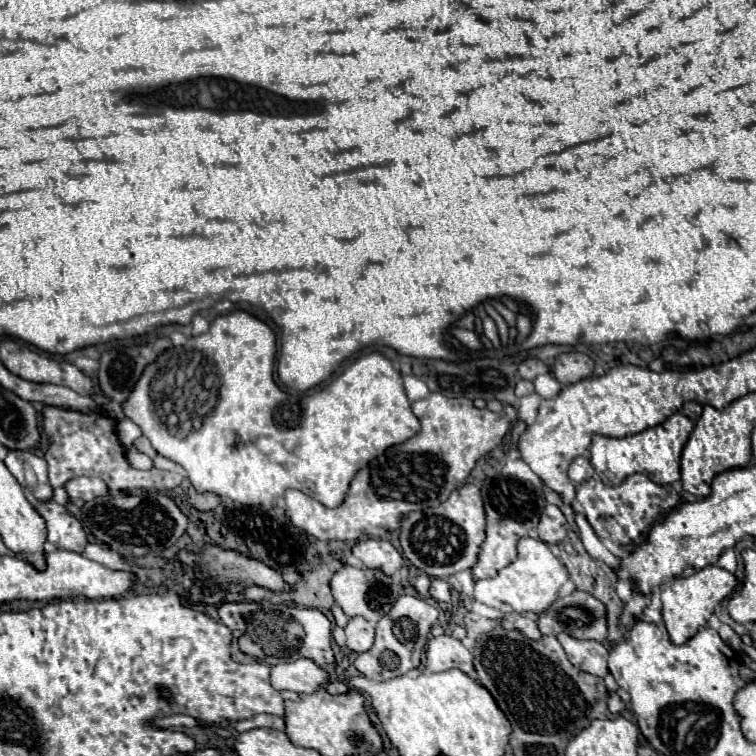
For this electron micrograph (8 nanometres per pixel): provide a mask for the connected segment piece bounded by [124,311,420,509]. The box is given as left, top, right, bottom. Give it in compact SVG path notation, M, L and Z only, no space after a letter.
M234 311L216 317L204 335L189 339L188 349L198 349L206 357L212 357L212 361L216 361L216 367L220 369L216 409L212 411L212 417L204 421L204 429L193 431L192 437L178 439L172 437L172 433L168 433L168 429L164 429L160 421L156 421L156 413L150 399L150 384L168 361L168 355L164 355L164 352L144 369L128 401L124 403L124 413L142 429L142 433L150 439L152 447L162 457L182 465L188 471L188 479L198 493L210 491L246 507L272 509L286 489L300 489L322 505L336 507L344 501L352 477L364 465L368 465L388 447L404 443L420 431L420 423L412 413L410 401L404 393L402 375L378 351L358 357L340 377L330 381L320 393L308 395L308 403L298 403L280 387L276 387L272 379L272 359L276 353L276 337L272 329L244 311Z

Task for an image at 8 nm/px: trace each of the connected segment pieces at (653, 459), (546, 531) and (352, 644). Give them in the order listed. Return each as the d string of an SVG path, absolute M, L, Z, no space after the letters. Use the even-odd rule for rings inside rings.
M674 413L668 421L622 439L594 435L590 445L590 461L606 485L620 485L634 473L646 473L656 485L670 485L680 479L680 455L692 429L694 425L686 415Z
M546 505L538 523L538 537L548 545L558 545L560 541L564 541L566 531L568 525L562 511L556 505Z
M352 617L346 625L346 647L356 653L364 653L374 643L374 623L364 617Z

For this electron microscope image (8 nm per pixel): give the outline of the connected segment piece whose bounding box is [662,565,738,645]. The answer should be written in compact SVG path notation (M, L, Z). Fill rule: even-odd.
M710 565L710 567L704 567L690 577L676 579L670 587L666 587L662 591L662 605L664 605L662 607L662 619L664 619L664 625L670 633L672 643L680 645L680 643L688 641L700 627L704 627L708 617L714 613L714 607L724 597L728 597L736 585L738 585L738 579L734 573L730 573L722 567Z

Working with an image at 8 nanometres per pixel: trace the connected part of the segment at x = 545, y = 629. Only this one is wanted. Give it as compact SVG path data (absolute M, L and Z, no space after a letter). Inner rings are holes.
M574 591L564 599L552 603L552 607L538 619L542 635L568 633L576 639L606 639L606 607L584 591Z

